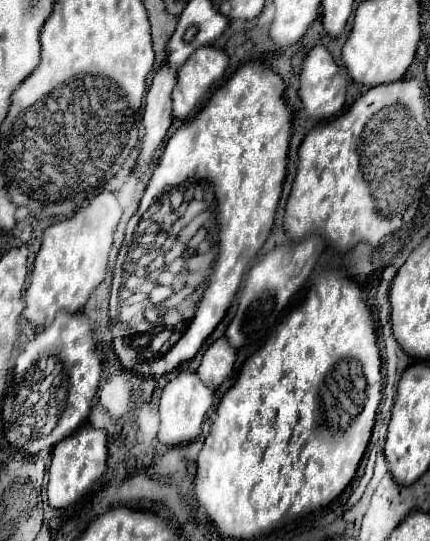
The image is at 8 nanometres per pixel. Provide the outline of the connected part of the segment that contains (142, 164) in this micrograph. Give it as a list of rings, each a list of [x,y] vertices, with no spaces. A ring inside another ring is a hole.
[[[160,66],[152,78],[152,84],[146,94],[146,110],[144,110],[144,138],[140,144],[140,156],[136,162],[136,170],[144,170],[152,160],[154,152],[162,144],[170,124],[172,124],[172,100],[170,94],[176,86],[176,70],[170,66]]]

